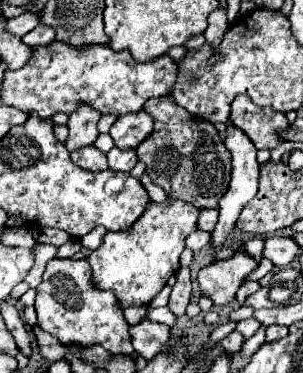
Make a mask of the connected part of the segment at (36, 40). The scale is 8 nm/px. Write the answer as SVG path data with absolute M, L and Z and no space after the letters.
M40 24L40 26L36 26L30 34L26 34L26 36L22 36L22 42L24 44L28 44L30 48L34 48L34 46L40 46L40 44L50 44L52 40L54 40L54 28L50 28L50 26L46 26L46 24Z

